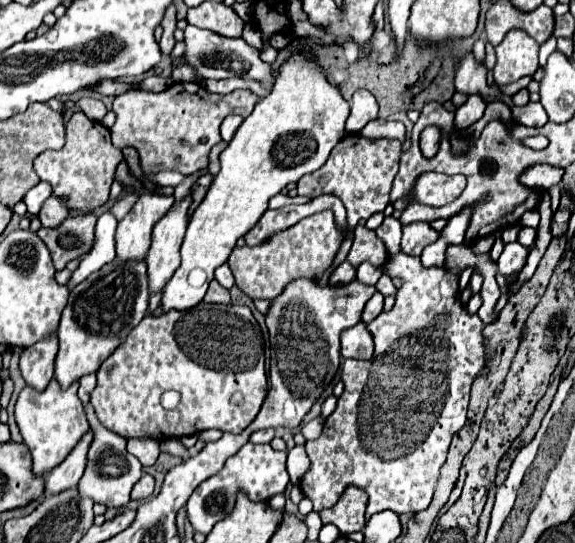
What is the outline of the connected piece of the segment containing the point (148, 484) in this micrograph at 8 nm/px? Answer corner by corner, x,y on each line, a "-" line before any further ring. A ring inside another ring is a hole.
143,474
141,480
133,486
131,500
147,500
155,490
155,478
151,474

